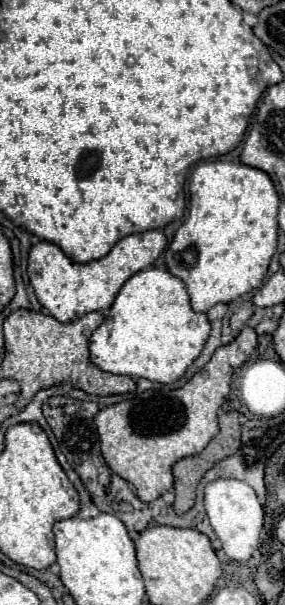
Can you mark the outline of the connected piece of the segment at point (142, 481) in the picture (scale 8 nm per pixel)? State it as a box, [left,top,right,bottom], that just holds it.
[94,327,256,503]

